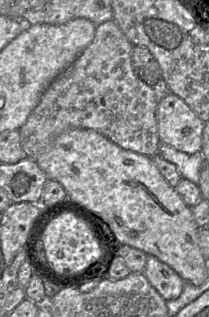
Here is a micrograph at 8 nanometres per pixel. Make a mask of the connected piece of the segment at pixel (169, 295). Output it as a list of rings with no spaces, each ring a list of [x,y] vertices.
[[[148,255],[144,274],[166,301],[178,298],[183,291],[184,280],[170,266],[153,255]]]

